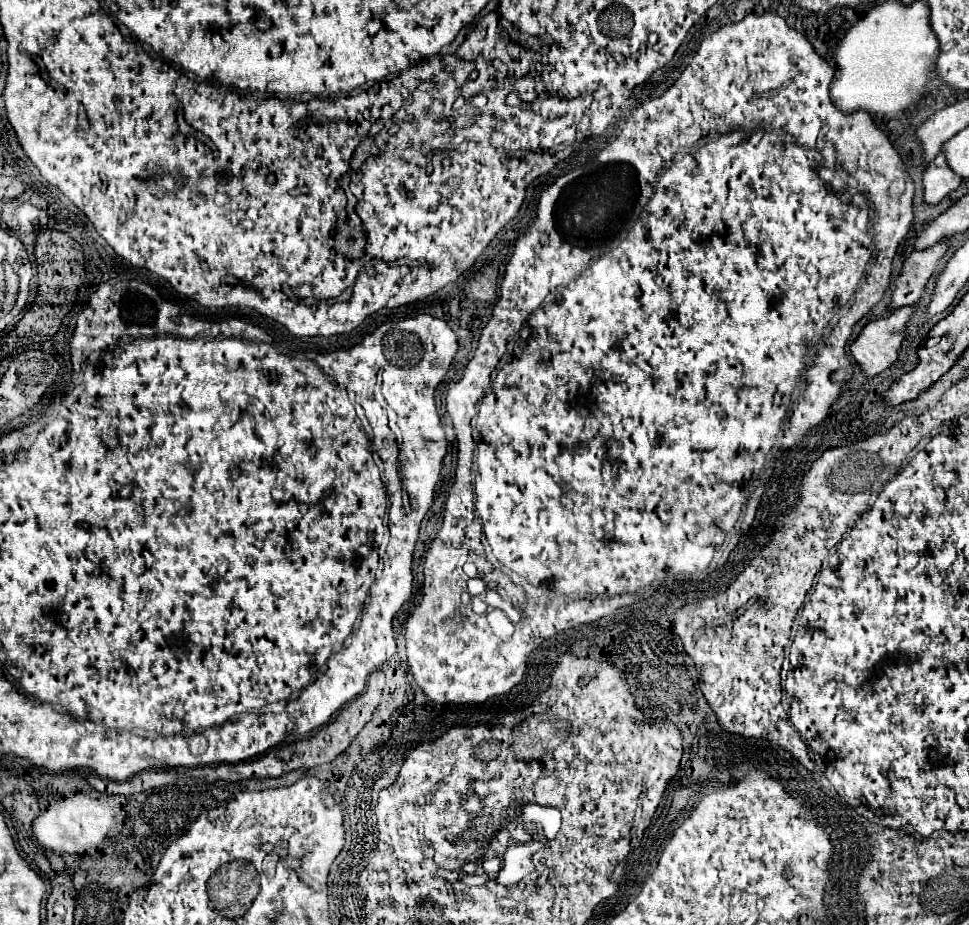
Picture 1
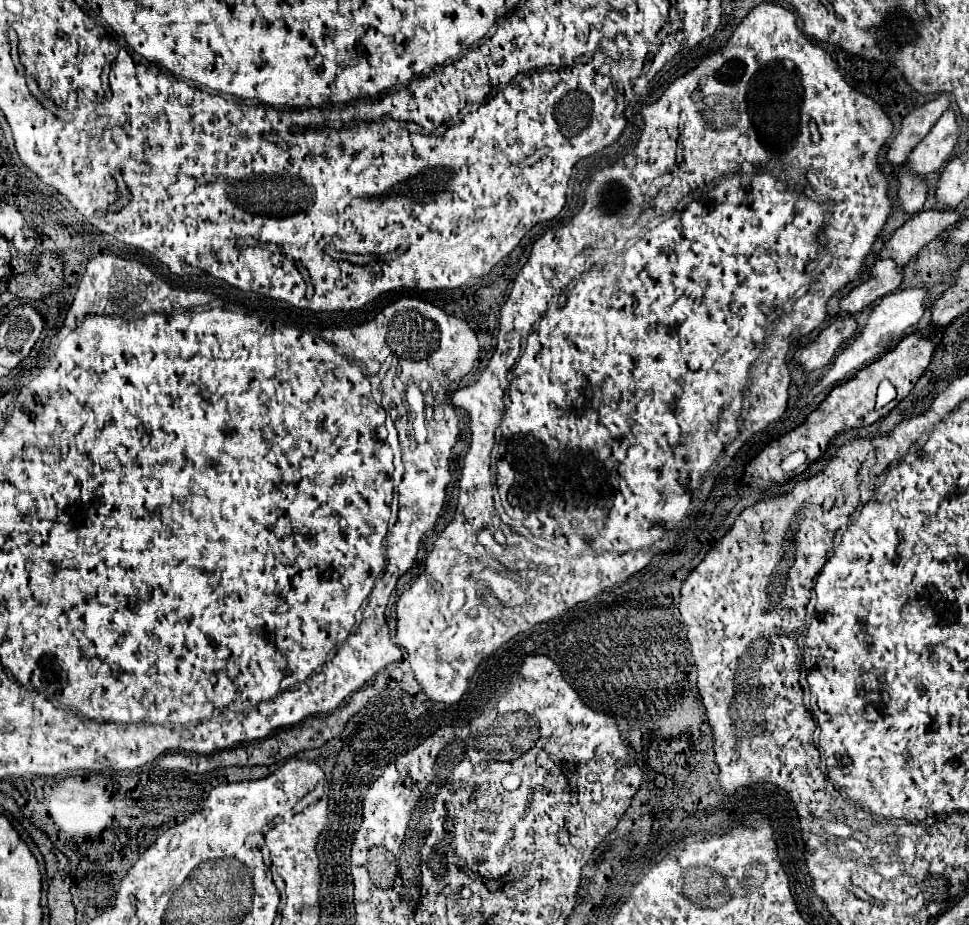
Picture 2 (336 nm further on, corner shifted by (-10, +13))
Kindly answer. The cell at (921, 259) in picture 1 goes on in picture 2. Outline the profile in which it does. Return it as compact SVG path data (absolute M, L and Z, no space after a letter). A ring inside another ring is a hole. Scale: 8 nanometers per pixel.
M890 259L876 261L870 271L870 277L862 281L860 285L856 285L848 295L840 299L840 309L844 313L854 315L870 307L884 295L896 291L900 287L900 281L902 281L902 269L896 267L896 263L892 263Z

